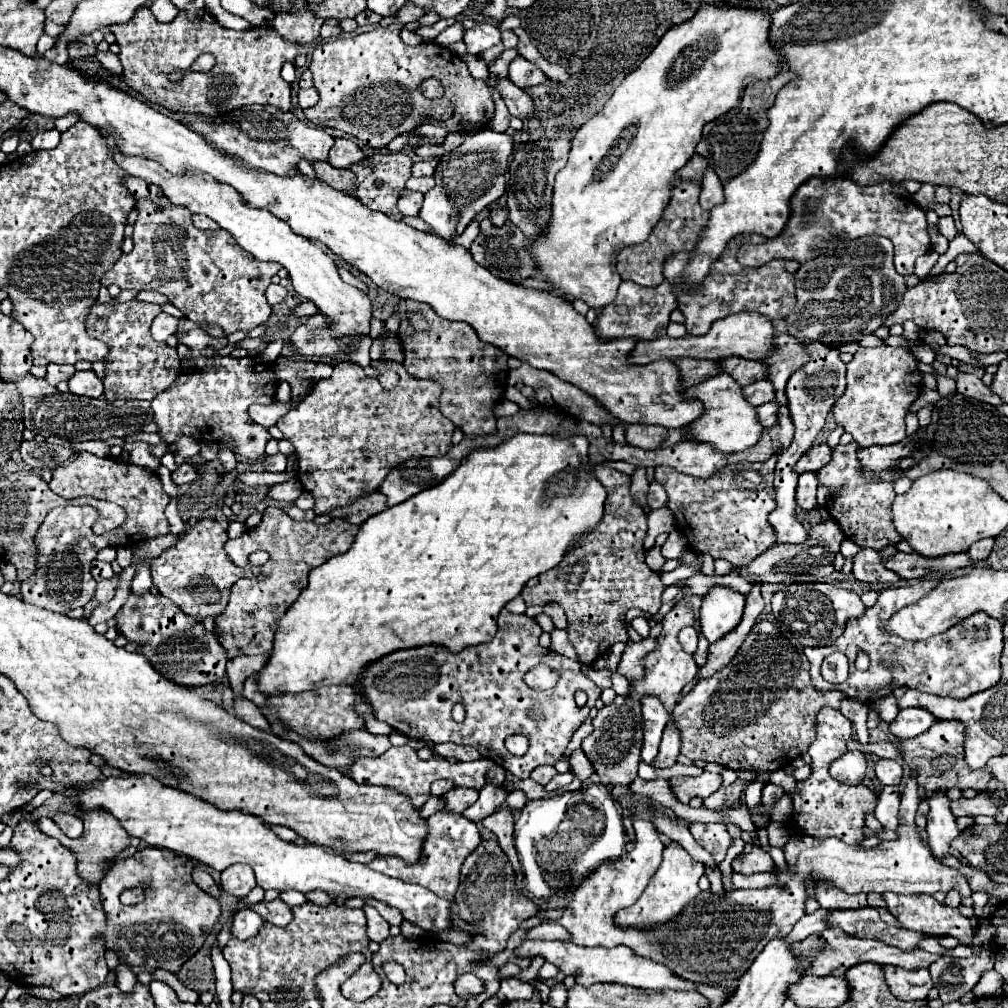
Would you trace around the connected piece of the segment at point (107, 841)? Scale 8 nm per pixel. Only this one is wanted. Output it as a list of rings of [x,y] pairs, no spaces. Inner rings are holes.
[[[102,808],[80,810],[80,818],[82,818],[82,822],[84,822],[84,834],[76,839],[68,838],[50,818],[44,818],[44,816],[40,816],[40,818],[36,820],[36,826],[38,826],[44,834],[56,838],[63,846],[76,852],[76,856],[78,856],[78,870],[80,870],[80,876],[82,876],[86,882],[98,882],[98,880],[102,880],[104,862],[106,862],[106,860],[112,860],[118,852],[122,852],[124,848],[130,846],[130,844],[128,844],[128,834],[126,834],[126,830],[122,828],[122,824],[118,822],[118,818],[114,818],[110,812],[106,812],[106,810],[102,810]]]

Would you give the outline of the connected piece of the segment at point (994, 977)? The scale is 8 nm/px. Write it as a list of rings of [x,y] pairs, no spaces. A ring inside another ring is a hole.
[[[988,970],[986,974],[982,974],[982,978],[980,978],[980,982],[974,986],[974,994],[978,996],[978,998],[982,998],[982,996],[996,996],[996,994],[1000,994],[1000,990],[1002,990],[1002,976],[996,972],[996,970]]]

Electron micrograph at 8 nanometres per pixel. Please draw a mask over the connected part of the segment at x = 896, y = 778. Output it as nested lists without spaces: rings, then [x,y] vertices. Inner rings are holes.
[[[880,758],[880,760],[876,762],[876,778],[878,778],[884,786],[900,784],[900,780],[902,780],[902,766],[900,766],[896,760]]]

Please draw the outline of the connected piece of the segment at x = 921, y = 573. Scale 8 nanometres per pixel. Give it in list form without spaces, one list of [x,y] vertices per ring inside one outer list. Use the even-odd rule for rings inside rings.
[[[898,552],[894,558],[884,560],[890,570],[894,570],[900,578],[940,578],[946,572],[952,572],[962,566],[970,566],[968,554],[946,554],[938,558],[926,558],[918,552]]]

